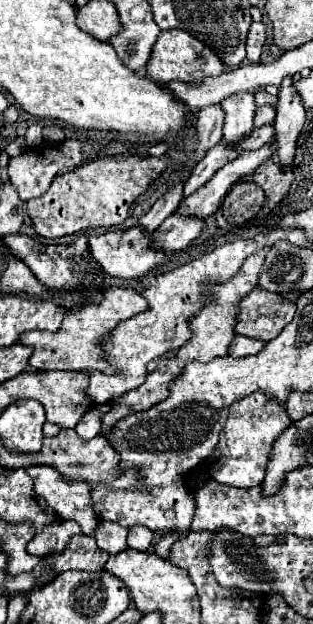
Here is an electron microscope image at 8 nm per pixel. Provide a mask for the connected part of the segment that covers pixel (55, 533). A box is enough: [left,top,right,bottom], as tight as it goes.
[26,519,80,557]

